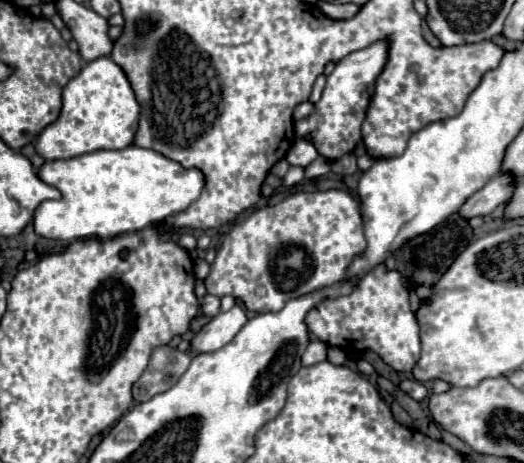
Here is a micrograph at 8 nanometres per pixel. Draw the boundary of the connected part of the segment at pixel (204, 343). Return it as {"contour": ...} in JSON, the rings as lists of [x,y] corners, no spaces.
{"contour":[[[235,305],[227,313],[219,313],[193,337],[191,351],[211,353],[211,351],[221,349],[241,331],[241,327],[247,323],[247,319],[249,317],[241,305]]]}

